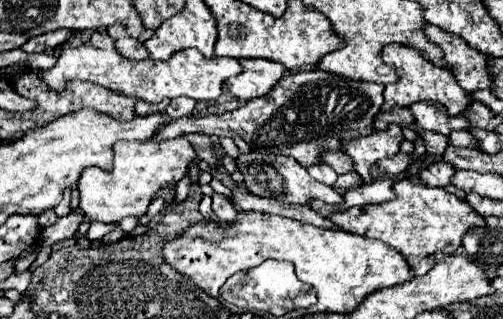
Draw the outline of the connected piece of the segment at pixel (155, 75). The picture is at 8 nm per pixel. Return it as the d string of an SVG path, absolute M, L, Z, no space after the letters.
M94 33L88 41L80 37L72 37L64 41L60 57L52 69L40 69L40 79L52 87L54 91L64 91L66 85L74 79L78 81L92 81L100 87L106 87L110 91L122 91L124 95L134 95L148 103L160 103L164 97L174 99L180 95L192 97L196 101L210 101L218 99L222 93L222 83L238 75L242 67L236 59L230 57L210 57L206 59L196 49L184 49L176 51L168 61L128 61L126 57L120 57L116 53L116 45L108 33Z

